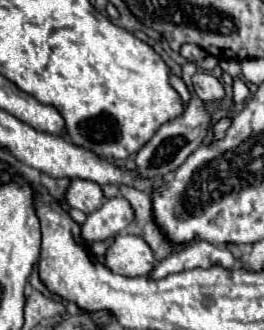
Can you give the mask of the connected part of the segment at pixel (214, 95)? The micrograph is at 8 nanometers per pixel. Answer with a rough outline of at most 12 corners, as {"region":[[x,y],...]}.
{"region":[[202,71],[192,75],[196,97],[216,103],[226,97],[224,85]]}

